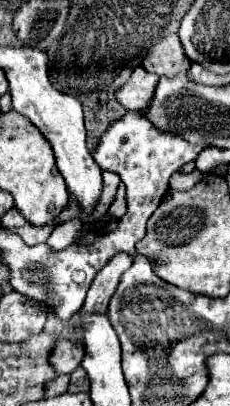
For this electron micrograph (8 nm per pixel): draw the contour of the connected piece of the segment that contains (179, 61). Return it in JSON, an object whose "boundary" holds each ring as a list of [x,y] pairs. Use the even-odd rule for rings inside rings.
{"boundary":[[[166,34],[160,38],[160,42],[156,42],[156,46],[152,46],[142,66],[158,76],[174,76],[182,70],[188,70],[190,60],[184,56],[178,34]]]}

